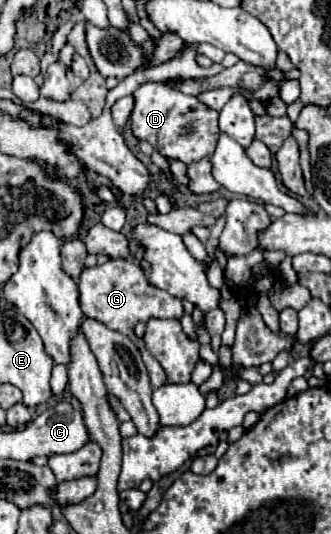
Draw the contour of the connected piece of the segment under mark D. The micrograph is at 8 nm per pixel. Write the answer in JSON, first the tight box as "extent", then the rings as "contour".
{"extent":[131,81,217,165],"contour":[[[147,81],[133,93],[135,109],[131,113],[131,129],[137,139],[149,141],[163,157],[179,159],[185,165],[209,157],[213,153],[213,139],[217,139],[217,111],[207,109],[195,97],[183,95],[165,83]]]}

